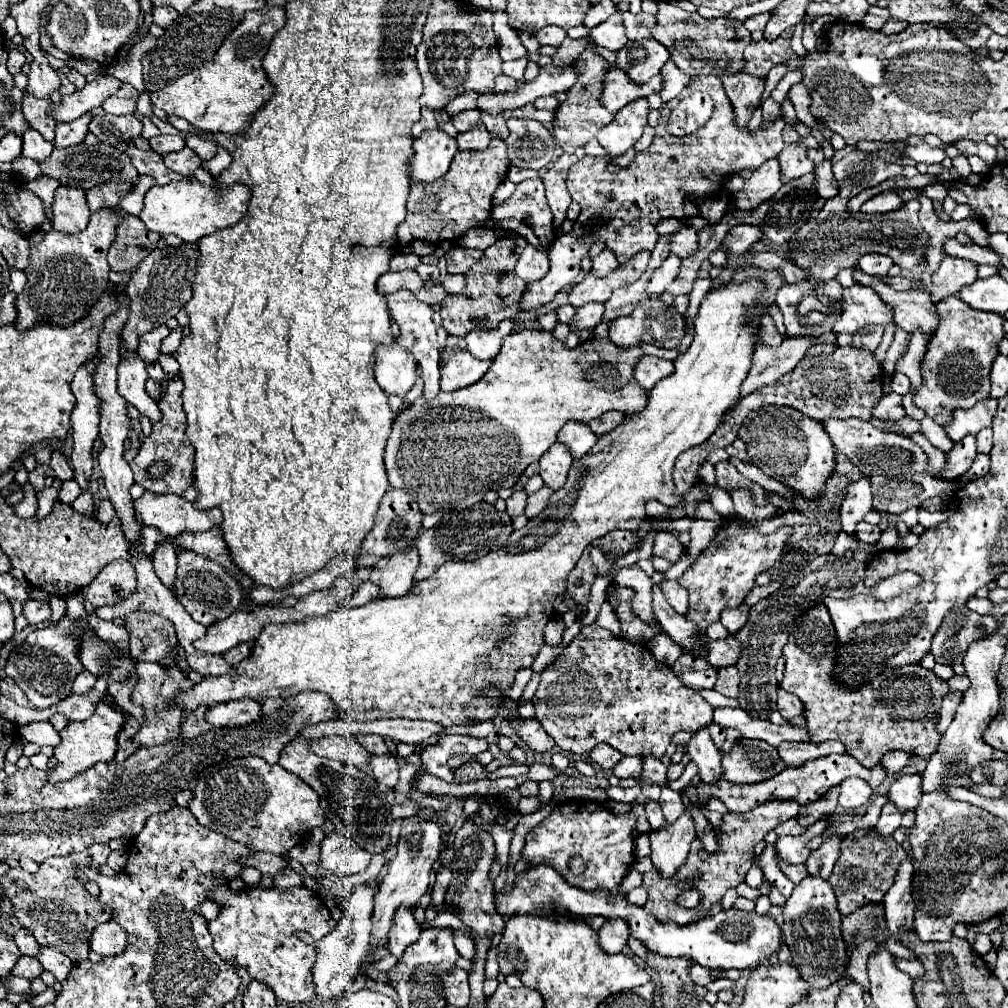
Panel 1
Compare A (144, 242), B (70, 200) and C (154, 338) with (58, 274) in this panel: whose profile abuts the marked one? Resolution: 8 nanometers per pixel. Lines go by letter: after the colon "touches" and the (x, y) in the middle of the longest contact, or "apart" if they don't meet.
A: touches (114, 239)
B: touches (74, 233)
C: apart

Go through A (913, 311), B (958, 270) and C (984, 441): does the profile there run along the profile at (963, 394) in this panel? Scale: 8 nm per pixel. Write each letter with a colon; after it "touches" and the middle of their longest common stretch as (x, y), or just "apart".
A: touches (938, 321)
B: touches (946, 297)
C: apart

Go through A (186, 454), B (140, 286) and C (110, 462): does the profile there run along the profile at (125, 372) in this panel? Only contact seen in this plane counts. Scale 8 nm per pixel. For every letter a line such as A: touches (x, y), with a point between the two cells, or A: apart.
A: touches (160, 412)
B: touches (128, 351)
C: touches (116, 378)

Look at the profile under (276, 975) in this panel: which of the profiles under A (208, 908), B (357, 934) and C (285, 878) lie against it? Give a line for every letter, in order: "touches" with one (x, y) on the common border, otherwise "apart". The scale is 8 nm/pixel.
A: touches (217, 910)
B: touches (315, 960)
C: touches (287, 887)

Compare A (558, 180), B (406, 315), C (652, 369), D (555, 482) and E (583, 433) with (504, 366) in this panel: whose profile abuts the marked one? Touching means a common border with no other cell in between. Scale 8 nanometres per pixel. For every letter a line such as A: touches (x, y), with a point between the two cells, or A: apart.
A: apart
B: touches (432, 397)
C: touches (634, 377)
D: touches (547, 451)
E: touches (567, 422)

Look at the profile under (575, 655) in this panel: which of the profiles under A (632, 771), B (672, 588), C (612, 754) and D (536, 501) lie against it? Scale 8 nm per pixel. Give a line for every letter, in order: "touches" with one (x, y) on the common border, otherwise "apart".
A: touches (633, 755)
B: apart
C: touches (609, 745)
D: apart

